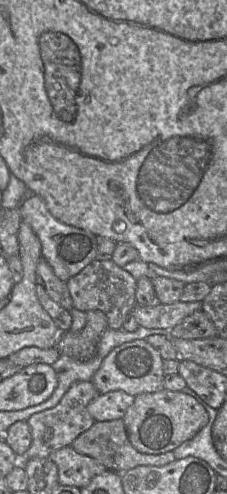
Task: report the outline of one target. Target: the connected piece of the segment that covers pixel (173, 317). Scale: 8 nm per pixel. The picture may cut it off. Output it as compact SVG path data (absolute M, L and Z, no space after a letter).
M156 302L152 306L143 307L138 304L129 314L137 320L139 326L148 329L172 329L184 318L197 310L202 310L202 302L181 302L162 304Z

